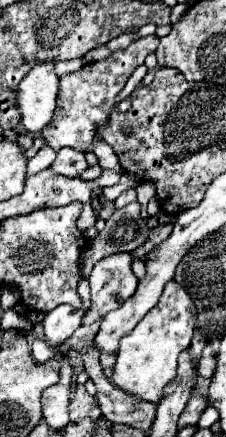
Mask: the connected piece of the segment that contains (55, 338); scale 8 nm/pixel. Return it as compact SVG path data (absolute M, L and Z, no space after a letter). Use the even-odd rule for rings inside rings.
M86 278L78 282L78 296L82 298L82 304L78 308L62 304L44 316L44 340L48 344L62 344L82 326L82 318L90 308L90 286Z

